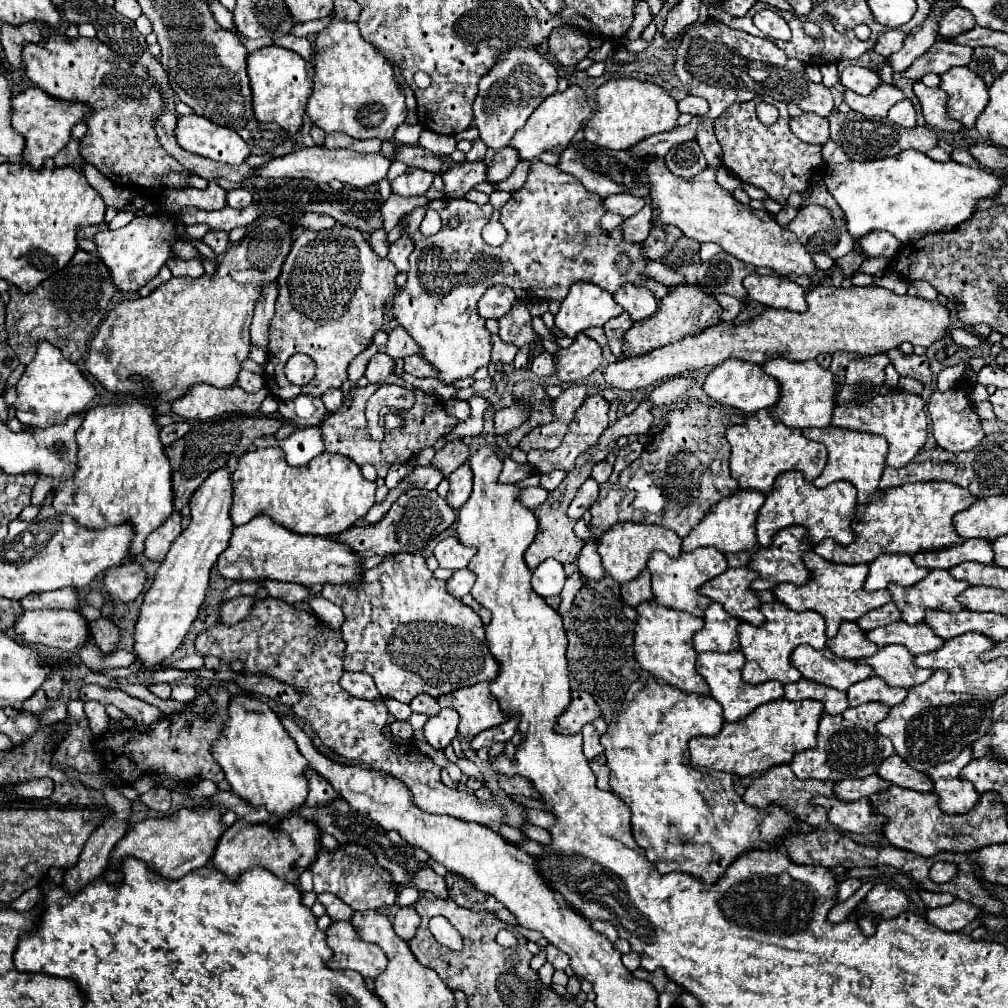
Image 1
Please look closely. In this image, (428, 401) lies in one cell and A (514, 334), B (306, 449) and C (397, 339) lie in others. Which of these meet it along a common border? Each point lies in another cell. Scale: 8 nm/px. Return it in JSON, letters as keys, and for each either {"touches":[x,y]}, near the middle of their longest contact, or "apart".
{"A":"apart","B":{"touches":[322,438]},"C":"apart"}

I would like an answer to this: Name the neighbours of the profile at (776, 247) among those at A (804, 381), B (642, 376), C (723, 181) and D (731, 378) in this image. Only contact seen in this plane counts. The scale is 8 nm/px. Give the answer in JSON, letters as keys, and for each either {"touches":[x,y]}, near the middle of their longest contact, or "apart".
{"A":"apart","B":{"touches":[820,283]},"C":{"touches":[718,185]},"D":"apart"}

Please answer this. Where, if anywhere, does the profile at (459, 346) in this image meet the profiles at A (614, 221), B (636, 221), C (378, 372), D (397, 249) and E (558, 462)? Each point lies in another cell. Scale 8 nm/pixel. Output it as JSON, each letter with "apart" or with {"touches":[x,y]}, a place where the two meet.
{"A":{"touches":[599,226]},"B":{"touches":[632,243]},"C":"apart","D":{"touches":[412,249]},"E":"apart"}

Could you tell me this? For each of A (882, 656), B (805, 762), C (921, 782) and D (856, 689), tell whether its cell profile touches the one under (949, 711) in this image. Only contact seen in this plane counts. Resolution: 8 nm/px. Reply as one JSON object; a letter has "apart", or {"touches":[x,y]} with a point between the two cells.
{"A":{"touches":[921,682]},"B":{"touches":[883,734]},"C":{"touches":[909,764]},"D":{"touches":[902,700]}}

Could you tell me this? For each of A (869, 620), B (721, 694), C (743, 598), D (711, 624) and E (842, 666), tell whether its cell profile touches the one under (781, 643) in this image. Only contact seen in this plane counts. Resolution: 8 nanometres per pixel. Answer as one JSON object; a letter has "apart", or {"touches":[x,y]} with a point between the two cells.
{"A":"apart","B":{"touches":[754,684]},"C":{"touches":[753,624]},"D":{"touches":[737,636]},"E":{"touches":[794,649]}}

